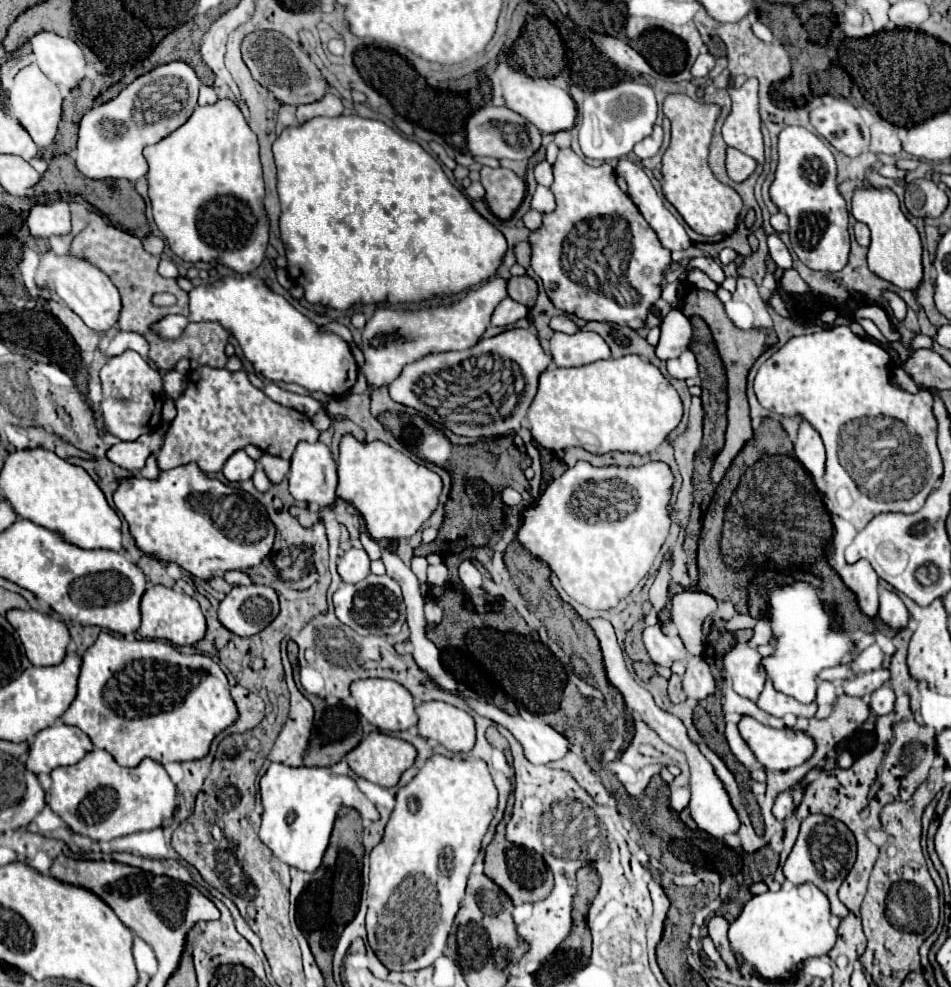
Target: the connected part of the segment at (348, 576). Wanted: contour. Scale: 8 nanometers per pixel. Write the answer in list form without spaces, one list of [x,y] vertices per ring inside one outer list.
[[[350,548],[338,558],[338,574],[348,584],[358,584],[370,574],[370,558],[362,548]]]

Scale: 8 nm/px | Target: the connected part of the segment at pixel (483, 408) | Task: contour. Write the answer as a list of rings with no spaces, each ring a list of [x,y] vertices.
[[[514,328],[506,330],[494,338],[482,338],[474,348],[462,350],[462,352],[442,352],[426,356],[424,360],[416,360],[412,364],[404,366],[404,372],[388,386],[390,398],[398,404],[410,406],[434,422],[446,426],[454,434],[460,436],[502,436],[510,430],[518,430],[522,418],[528,412],[530,402],[536,396],[538,378],[548,368],[550,356],[544,352],[538,336],[534,336],[530,330]]]

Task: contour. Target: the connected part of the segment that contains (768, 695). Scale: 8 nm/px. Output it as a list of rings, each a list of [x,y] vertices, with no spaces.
[[[766,682],[758,702],[756,702],[764,712],[784,718],[786,714],[794,714],[794,716],[804,716],[804,718],[812,718],[816,714],[816,704],[800,704],[796,700],[792,700],[790,696],[784,696],[782,692],[776,692],[774,686],[770,682]]]

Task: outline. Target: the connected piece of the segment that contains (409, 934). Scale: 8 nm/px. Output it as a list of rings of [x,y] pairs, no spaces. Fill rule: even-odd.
[[[434,754],[416,774],[416,778],[398,790],[396,808],[386,826],[384,840],[370,852],[370,888],[366,930],[368,942],[378,960],[388,970],[422,970],[432,966],[446,948],[466,880],[478,858],[482,838],[496,814],[498,794],[482,760],[458,760]]]

